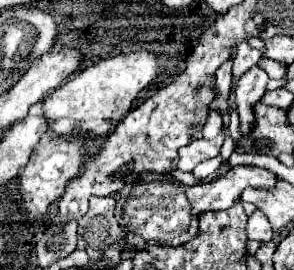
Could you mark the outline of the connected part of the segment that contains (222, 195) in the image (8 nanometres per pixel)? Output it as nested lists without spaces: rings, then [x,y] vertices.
[[[234,166],[224,176],[212,180],[212,182],[190,186],[186,190],[186,196],[188,196],[188,202],[192,204],[192,216],[196,218],[196,224],[198,224],[198,214],[208,212],[208,210],[226,210],[226,208],[230,208],[236,200],[240,200],[240,194],[246,186],[256,188],[256,182],[258,182],[258,188],[268,190],[270,186],[276,184],[276,180],[278,180],[276,174],[268,172],[264,168]]]

